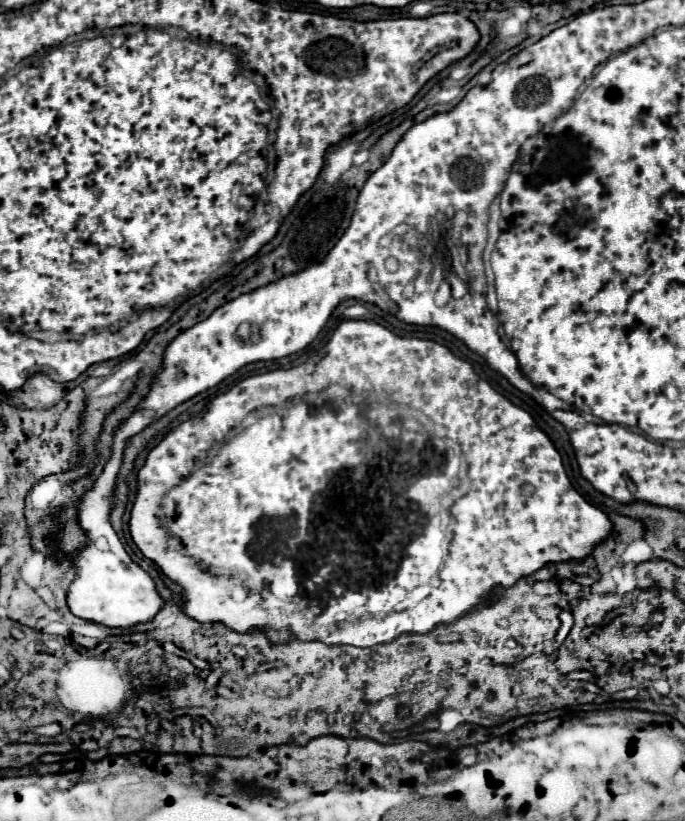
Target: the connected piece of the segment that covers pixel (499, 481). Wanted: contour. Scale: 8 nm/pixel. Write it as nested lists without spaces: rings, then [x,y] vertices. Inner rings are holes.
[[[343,320],[335,328],[335,332],[331,334],[325,350],[326,353],[323,354],[323,358],[319,360],[314,368],[307,368],[307,363],[302,363],[286,371],[283,368],[278,368],[263,374],[255,374],[255,376],[245,378],[237,386],[233,386],[229,392],[219,394],[219,398],[215,398],[208,404],[207,412],[199,414],[199,416],[195,416],[187,420],[187,422],[183,422],[183,424],[179,424],[177,428],[173,428],[147,454],[145,464],[141,466],[141,470],[147,472],[149,470],[149,458],[163,458],[163,448],[187,448],[187,456],[189,458],[201,460],[201,462],[195,462],[193,464],[193,472],[187,478],[183,478],[183,482],[179,482],[179,486],[171,486],[171,490],[167,490],[167,494],[165,494],[165,488],[161,490],[161,478],[157,480],[157,484],[153,480],[149,480],[149,478],[147,480],[145,478],[143,480],[137,478],[137,488],[139,490],[137,490],[137,496],[135,496],[135,502],[133,502],[133,508],[131,508],[131,518],[129,518],[131,540],[135,542],[135,546],[139,548],[139,552],[147,560],[155,562],[169,580],[173,580],[175,584],[179,584],[183,588],[183,594],[187,594],[187,598],[191,600],[191,606],[193,606],[193,620],[197,620],[197,622],[221,622],[229,630],[235,630],[235,632],[241,632],[241,634],[247,634],[253,628],[261,628],[265,632],[265,636],[269,638],[269,642],[273,642],[273,644],[287,644],[295,636],[297,640],[319,640],[329,646],[371,648],[371,646],[377,646],[377,644],[393,642],[401,634],[429,634],[437,626],[451,626],[455,620],[467,616],[475,608],[491,604],[493,602],[493,590],[511,588],[517,580],[535,574],[537,570],[541,570],[543,566],[547,566],[551,562],[569,562],[569,560],[581,562],[587,556],[591,556],[593,550],[611,536],[613,526],[611,526],[609,516],[603,510],[591,506],[571,486],[571,482],[567,478],[567,472],[563,468],[563,462],[561,462],[561,454],[557,452],[553,440],[535,424],[533,416],[529,412],[525,412],[523,408],[511,404],[489,382],[481,380],[475,374],[473,366],[467,360],[457,358],[447,346],[437,344],[433,340],[401,338],[401,336],[393,334],[391,330],[387,330],[385,326],[377,324],[375,320]],[[393,440],[401,440],[403,444],[393,442]],[[523,484],[533,484],[535,492],[531,496],[525,496],[521,492]],[[410,501],[414,504],[415,510],[420,512],[419,515],[411,512]],[[159,510],[169,520],[169,524],[167,524],[169,536],[177,538],[183,544],[183,548],[191,556],[191,562],[171,562],[171,554],[167,554],[167,532],[159,526]],[[419,520],[423,522],[423,536],[425,536],[425,542],[429,546],[429,552],[435,552],[435,550],[441,552],[443,550],[443,564],[441,564],[439,574],[433,576],[429,580],[429,584],[417,586],[415,590],[409,592],[409,590],[405,590],[405,588],[409,588],[409,582],[405,582],[405,578],[401,574],[401,568],[403,568],[401,564],[407,558],[407,550],[409,550],[411,540],[415,540],[419,536],[419,530],[421,530],[421,522]],[[365,558],[373,558],[373,566],[377,566],[379,574],[367,574],[367,572],[361,574],[359,568],[367,570],[367,566],[361,566],[365,562]],[[197,562],[207,572],[199,570]],[[209,570],[215,570],[217,574],[243,576],[259,590],[259,583],[262,584],[264,582],[269,586],[273,586],[275,592],[277,592],[277,586],[279,588],[281,586],[289,586],[291,594],[303,596],[309,602],[313,602],[315,606],[323,606],[321,614],[317,616],[317,620],[303,618],[303,616],[299,616],[299,612],[289,614],[289,612],[283,612],[283,610],[269,610],[270,614],[259,615],[259,608],[253,606],[251,600],[245,600],[245,602],[239,604],[239,602],[235,602],[231,598],[231,594],[223,594],[223,598],[215,598],[215,594],[199,594],[199,590],[203,590],[203,582],[211,582],[211,578],[215,578],[215,574],[209,572]]]

